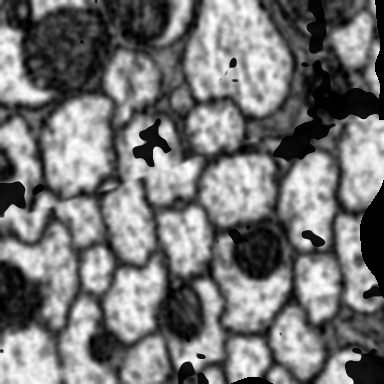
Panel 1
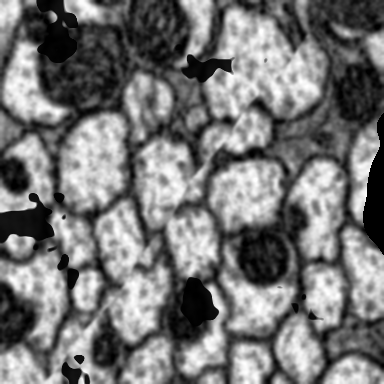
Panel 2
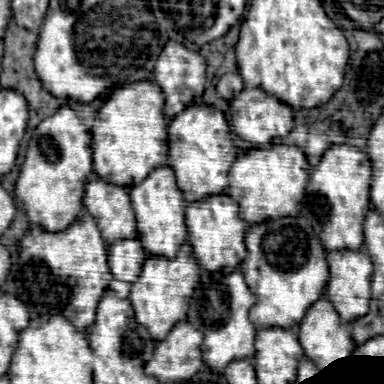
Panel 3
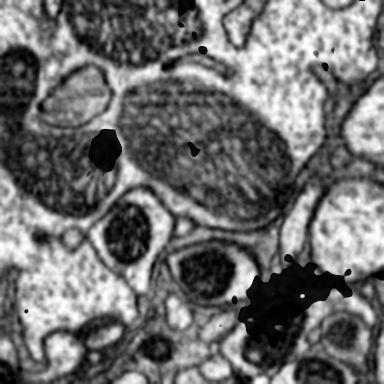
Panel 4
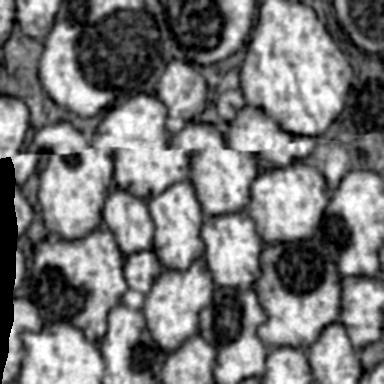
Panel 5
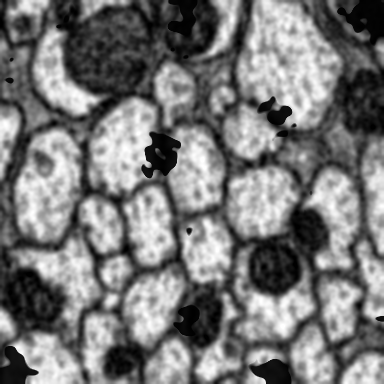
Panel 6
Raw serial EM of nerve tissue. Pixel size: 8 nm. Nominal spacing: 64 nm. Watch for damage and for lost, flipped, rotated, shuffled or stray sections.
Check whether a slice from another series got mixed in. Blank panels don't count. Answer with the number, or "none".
4

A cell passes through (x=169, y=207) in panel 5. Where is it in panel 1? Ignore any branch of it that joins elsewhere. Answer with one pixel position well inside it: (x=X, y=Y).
(x=131, y=222)

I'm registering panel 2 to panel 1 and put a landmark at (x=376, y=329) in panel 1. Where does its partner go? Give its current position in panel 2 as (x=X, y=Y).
(x=378, y=338)

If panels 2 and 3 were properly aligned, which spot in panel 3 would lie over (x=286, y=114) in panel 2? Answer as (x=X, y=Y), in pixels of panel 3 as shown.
(x=305, y=100)

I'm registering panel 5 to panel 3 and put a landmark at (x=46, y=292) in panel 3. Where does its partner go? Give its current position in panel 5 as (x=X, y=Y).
(x=58, y=299)

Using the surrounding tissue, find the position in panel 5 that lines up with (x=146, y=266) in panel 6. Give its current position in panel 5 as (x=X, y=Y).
(x=173, y=266)

